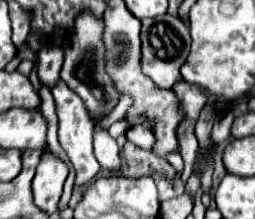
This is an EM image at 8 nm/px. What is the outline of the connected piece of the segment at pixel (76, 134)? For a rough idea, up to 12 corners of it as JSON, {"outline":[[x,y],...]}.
{"outline":[[62,81],[52,87],[58,141],[76,185],[100,171],[92,151],[94,121]]}

